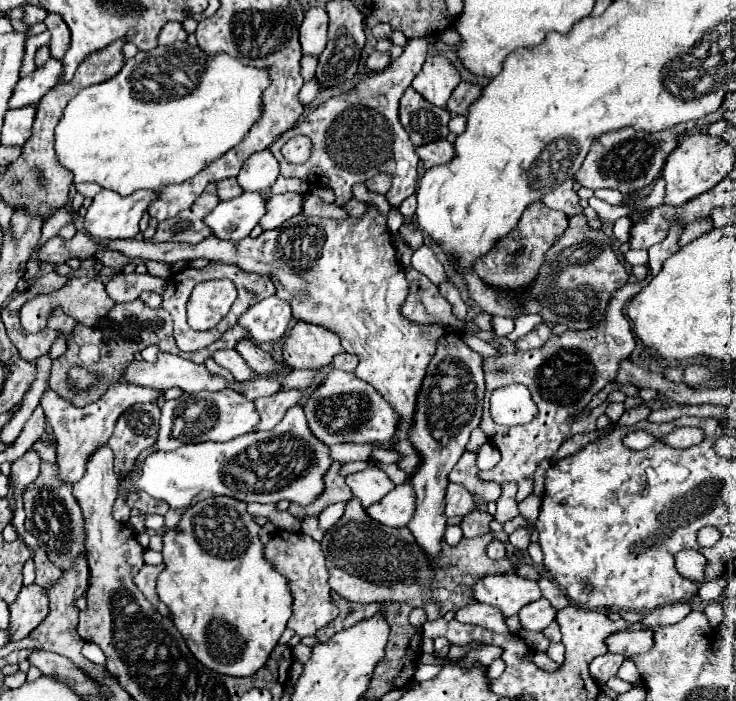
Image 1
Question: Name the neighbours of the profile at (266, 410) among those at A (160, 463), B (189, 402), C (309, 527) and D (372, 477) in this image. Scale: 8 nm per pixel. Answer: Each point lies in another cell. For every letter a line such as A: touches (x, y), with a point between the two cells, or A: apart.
A: touches (278, 423)
B: touches (256, 414)
C: apart
D: apart

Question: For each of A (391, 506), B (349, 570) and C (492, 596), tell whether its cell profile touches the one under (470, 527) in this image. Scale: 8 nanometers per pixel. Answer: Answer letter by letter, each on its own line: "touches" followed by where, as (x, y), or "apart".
A: apart
B: touches (477, 536)
C: apart

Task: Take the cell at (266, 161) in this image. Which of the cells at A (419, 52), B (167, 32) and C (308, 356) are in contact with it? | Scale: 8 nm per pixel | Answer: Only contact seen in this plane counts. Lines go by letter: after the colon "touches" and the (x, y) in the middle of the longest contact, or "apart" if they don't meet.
A: touches (276, 158)
B: apart
C: apart

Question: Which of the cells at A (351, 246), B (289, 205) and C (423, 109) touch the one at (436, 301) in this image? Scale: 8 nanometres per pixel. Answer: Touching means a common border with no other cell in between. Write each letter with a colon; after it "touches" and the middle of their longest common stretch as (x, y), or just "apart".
A: touches (403, 302)
B: apart
C: apart

